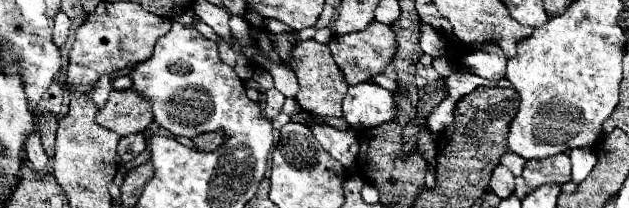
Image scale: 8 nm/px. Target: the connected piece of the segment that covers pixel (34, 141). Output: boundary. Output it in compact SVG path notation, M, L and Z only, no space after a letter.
M34 130L34 132L36 134L30 134L30 138L28 138L28 160L38 176L46 176L50 172L50 160L44 154L44 148L40 142L40 132L38 130Z

